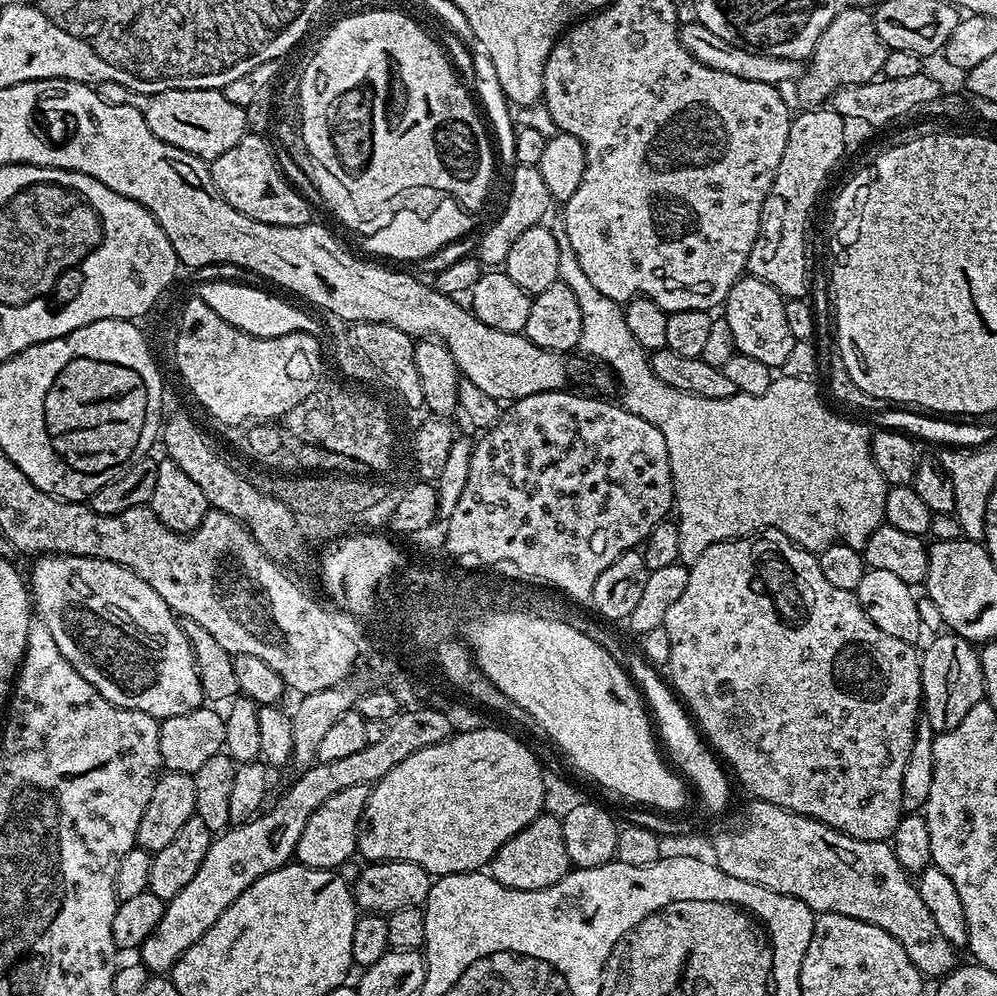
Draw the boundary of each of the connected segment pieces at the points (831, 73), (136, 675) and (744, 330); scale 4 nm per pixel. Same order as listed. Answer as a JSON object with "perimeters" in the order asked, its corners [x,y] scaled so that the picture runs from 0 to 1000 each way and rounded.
{"perimeters":[[[[844,7],[832,26],[824,30],[824,38],[820,38],[816,46],[812,63],[805,69],[803,78],[797,81],[798,96],[807,109],[823,107],[851,84],[873,83],[880,79],[887,71],[892,51],[877,30],[875,12],[871,8]]],[[[46,558],[35,563],[30,578],[30,602],[35,617],[50,633],[58,653],[106,701],[119,711],[150,717],[157,724],[191,717],[191,713],[206,706],[203,685],[199,681],[197,662],[191,645],[181,631],[176,614],[158,600],[154,588],[142,584],[126,568],[89,558]]],[[[745,276],[732,291],[729,301],[724,306],[724,319],[732,323],[732,331],[736,335],[738,352],[748,355],[748,359],[757,359],[760,363],[768,363],[775,371],[780,371],[791,358],[797,341],[788,324],[787,298],[776,291],[776,287],[768,287],[760,279]]]]}

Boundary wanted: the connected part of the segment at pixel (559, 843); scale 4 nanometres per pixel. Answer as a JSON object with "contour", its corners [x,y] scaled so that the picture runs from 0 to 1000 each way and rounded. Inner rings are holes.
{"contour":[[[543,817],[536,821],[516,841],[512,841],[493,858],[491,879],[504,890],[516,894],[544,894],[556,890],[570,879],[572,864],[568,857],[568,845],[564,841],[563,820]]]}

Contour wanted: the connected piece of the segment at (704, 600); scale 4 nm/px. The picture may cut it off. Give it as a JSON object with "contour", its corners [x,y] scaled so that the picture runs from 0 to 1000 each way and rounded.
{"contour":[[[764,530],[736,542],[708,548],[708,552],[704,552],[702,559],[691,569],[688,590],[669,613],[665,630],[668,637],[672,637],[672,665],[668,668],[668,675],[670,679],[674,678],[673,690],[688,708],[706,743],[729,768],[733,778],[742,782],[751,800],[767,803],[787,811],[789,815],[816,821],[858,843],[890,844],[898,837],[898,830],[905,820],[905,773],[909,773],[909,761],[913,761],[913,749],[917,749],[919,729],[925,719],[924,656],[918,655],[920,652],[916,648],[905,645],[905,641],[897,641],[881,633],[881,629],[869,620],[858,593],[841,592],[828,584],[815,555],[796,545],[779,530]]]}

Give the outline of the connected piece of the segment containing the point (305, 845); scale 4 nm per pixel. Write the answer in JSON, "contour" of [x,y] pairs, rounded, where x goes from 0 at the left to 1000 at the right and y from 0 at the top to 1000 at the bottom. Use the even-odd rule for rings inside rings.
{"contour":[[[370,788],[347,789],[347,793],[339,793],[339,797],[331,797],[315,817],[307,825],[303,839],[299,841],[296,862],[308,871],[340,872],[340,867],[348,865],[352,859],[358,858],[357,838],[365,810],[369,804]]]}

